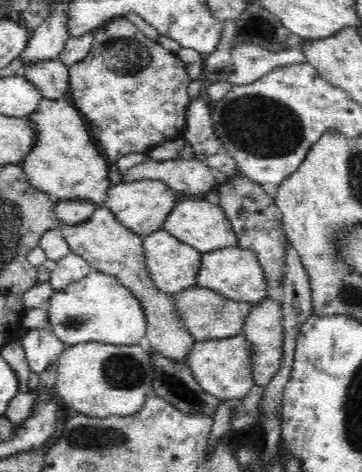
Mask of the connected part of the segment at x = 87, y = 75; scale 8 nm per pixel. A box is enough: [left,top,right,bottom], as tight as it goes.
[67,16,192,163]

